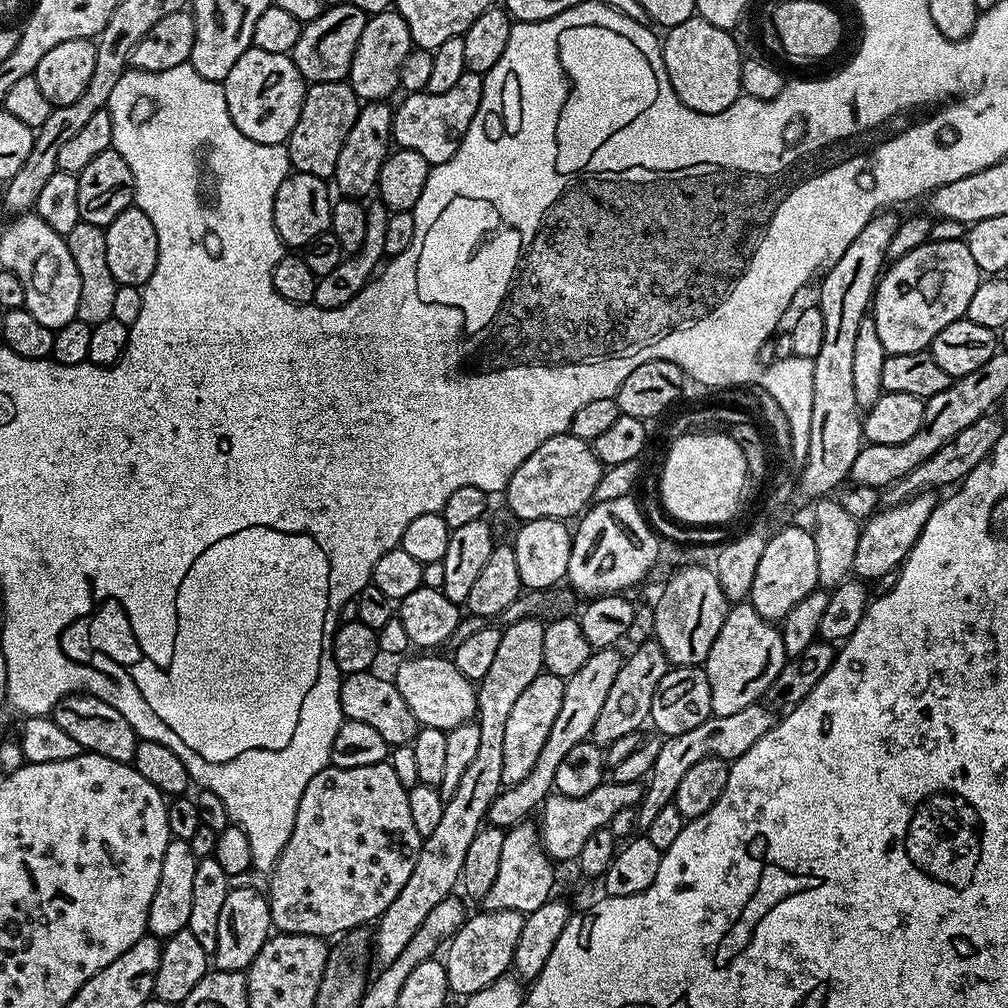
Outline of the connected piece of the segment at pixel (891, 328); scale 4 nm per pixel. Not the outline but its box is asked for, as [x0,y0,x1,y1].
[870,239,981,354]

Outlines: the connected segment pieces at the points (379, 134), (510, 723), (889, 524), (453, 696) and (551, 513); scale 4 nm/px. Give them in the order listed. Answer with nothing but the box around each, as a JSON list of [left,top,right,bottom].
[[332,101,393,200],[502,670,564,786],[851,491,937,582],[394,654,477,733],[506,434,605,522]]

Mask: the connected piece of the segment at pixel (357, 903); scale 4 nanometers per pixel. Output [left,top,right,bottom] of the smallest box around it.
[266,763,421,938]

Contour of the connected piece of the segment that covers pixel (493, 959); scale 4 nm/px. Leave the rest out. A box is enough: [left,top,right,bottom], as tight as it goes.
[443,910,525,998]

